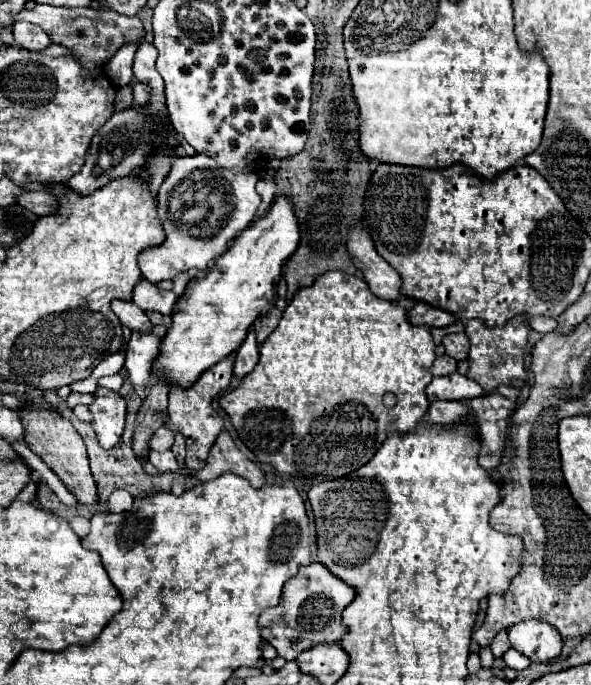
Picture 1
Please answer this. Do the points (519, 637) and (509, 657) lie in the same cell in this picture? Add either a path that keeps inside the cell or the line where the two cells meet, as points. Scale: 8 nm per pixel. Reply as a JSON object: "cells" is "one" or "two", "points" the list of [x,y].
{"cells":"two","points":[[512,648],[515,648],[516,650],[518,650],[518,652],[524,654],[526,658],[529,658],[531,660],[531,663]]}

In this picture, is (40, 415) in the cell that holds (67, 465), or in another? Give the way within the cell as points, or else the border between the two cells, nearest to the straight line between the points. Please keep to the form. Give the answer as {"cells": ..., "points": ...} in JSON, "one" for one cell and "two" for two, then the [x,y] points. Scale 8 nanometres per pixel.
{"cells":"one","points":[[54,437]]}

